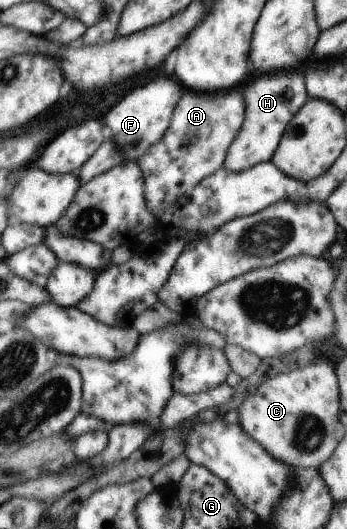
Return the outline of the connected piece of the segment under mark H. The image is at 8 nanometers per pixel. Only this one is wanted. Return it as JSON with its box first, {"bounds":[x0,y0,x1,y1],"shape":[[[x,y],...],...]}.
{"bounds":[223,72,308,172],"shape":[[[274,72],[258,76],[244,86],[242,98],[245,99],[245,115],[237,137],[228,149],[223,163],[229,172],[240,172],[252,168],[254,164],[269,162],[280,136],[292,116],[306,103],[308,92],[305,90],[304,75],[300,72]]]}

